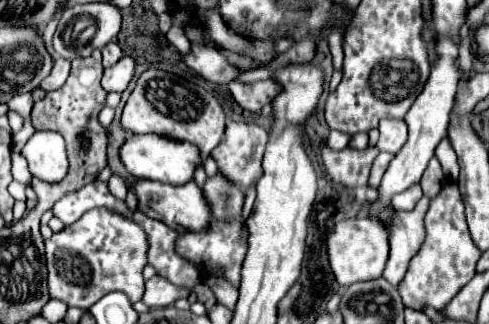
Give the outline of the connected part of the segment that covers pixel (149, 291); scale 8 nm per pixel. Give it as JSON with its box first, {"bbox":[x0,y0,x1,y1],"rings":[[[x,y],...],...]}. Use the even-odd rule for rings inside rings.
{"bbox":[143,276,191,308],"rings":[[[153,276],[151,280],[145,282],[143,302],[145,302],[149,308],[163,308],[163,306],[173,304],[175,300],[179,300],[179,298],[183,298],[183,296],[189,296],[189,292],[191,292],[191,290],[175,288],[171,282],[163,280],[161,276]]]}

